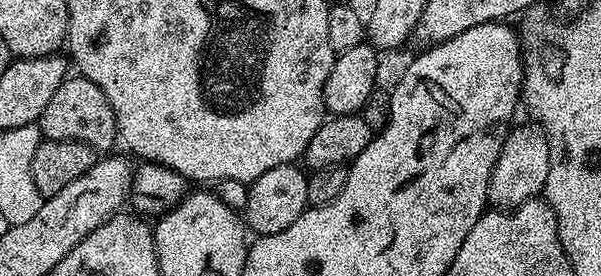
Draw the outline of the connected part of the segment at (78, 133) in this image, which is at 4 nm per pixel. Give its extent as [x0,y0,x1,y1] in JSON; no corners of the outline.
[37,76,119,152]

